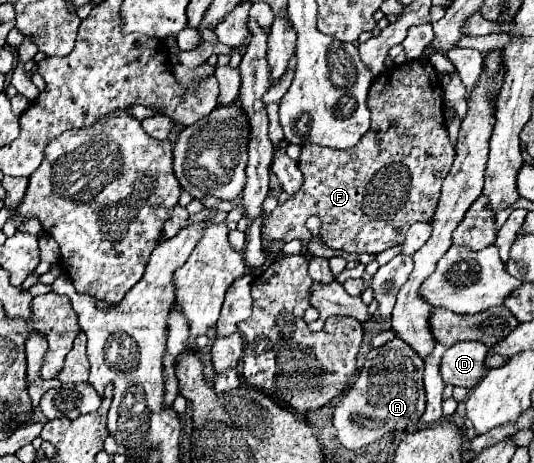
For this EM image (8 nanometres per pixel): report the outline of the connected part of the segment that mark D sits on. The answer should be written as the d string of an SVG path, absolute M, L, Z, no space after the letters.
M459 342L447 348L441 360L441 376L447 384L475 388L489 370L485 366L487 348L481 342Z

